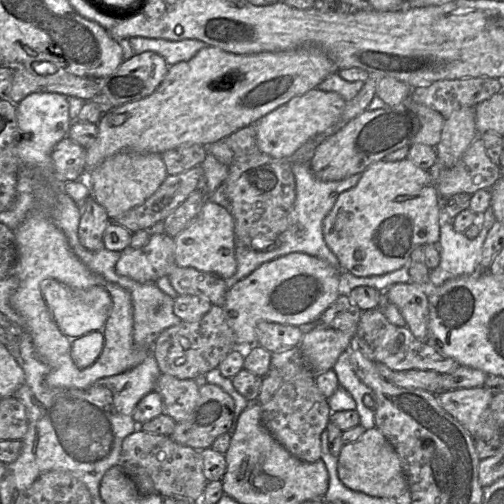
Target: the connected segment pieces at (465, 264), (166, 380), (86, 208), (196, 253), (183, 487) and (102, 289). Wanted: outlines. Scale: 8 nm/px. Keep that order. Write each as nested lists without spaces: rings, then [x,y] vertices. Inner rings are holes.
[[[490,206],[483,213],[483,226],[481,227],[479,235],[475,239],[469,239],[463,232],[458,232],[454,229],[452,220],[445,219],[445,212],[443,211],[443,222],[438,241],[441,260],[435,269],[430,270],[430,286],[440,286],[447,280],[478,272],[481,268],[480,262],[483,244],[495,221],[496,219]]]
[[[161,373],[153,391],[161,397],[163,413],[178,423],[186,420],[194,410],[199,389],[195,379],[179,379]]]
[[[93,196],[81,202],[78,240],[83,247],[96,251],[104,248],[103,233],[111,222],[106,210]]]
[[[206,200],[197,217],[175,238],[175,262],[180,267],[192,267],[226,280],[237,270],[235,257],[234,220],[223,206]]]
[[[137,431],[128,435],[122,443],[119,465],[137,465],[145,468],[153,481],[156,493],[163,498],[200,502],[208,483],[203,474],[201,451],[178,444],[169,436],[144,431]]]
[[[36,210],[13,231],[17,258],[14,274],[19,284],[10,298],[20,315],[23,329],[32,337],[38,358],[49,367],[45,382],[49,387],[85,389],[99,379],[130,370],[141,364],[149,350],[135,346],[133,306],[130,292],[92,272],[71,250],[65,234],[44,210]]]

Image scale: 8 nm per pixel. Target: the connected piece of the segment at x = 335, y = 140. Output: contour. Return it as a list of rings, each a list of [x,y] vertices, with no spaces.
[[[410,97],[401,103],[365,110],[342,128],[324,139],[309,161],[314,176],[322,181],[338,181],[362,173],[372,163],[388,154],[414,144],[436,147],[441,139],[445,118],[436,110],[413,101]]]

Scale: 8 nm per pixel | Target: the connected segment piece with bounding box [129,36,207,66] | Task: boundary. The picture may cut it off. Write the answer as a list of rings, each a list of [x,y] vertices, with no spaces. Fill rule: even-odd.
[[[132,36],[129,41],[135,54],[155,52],[162,56],[169,66],[189,60],[201,48],[207,46],[205,42],[197,39],[167,40]]]

